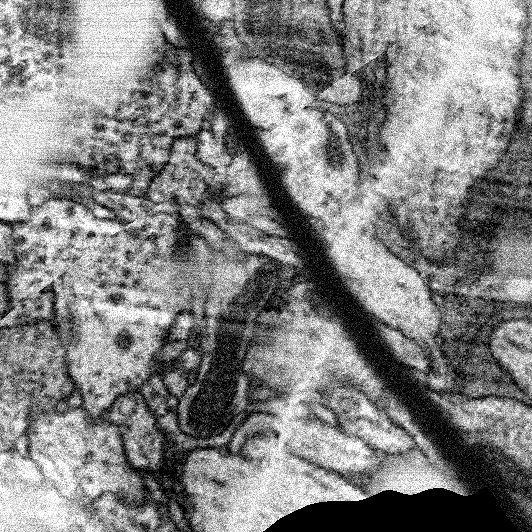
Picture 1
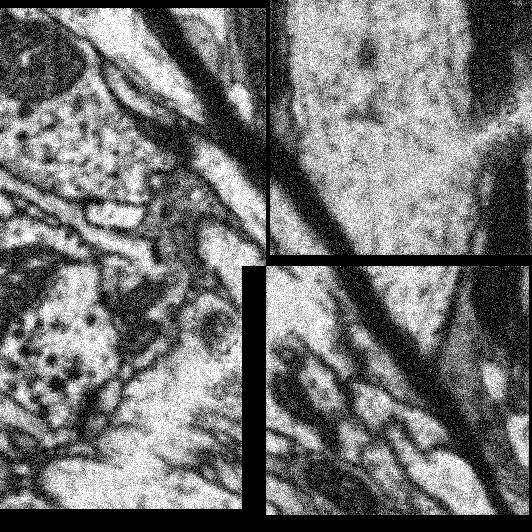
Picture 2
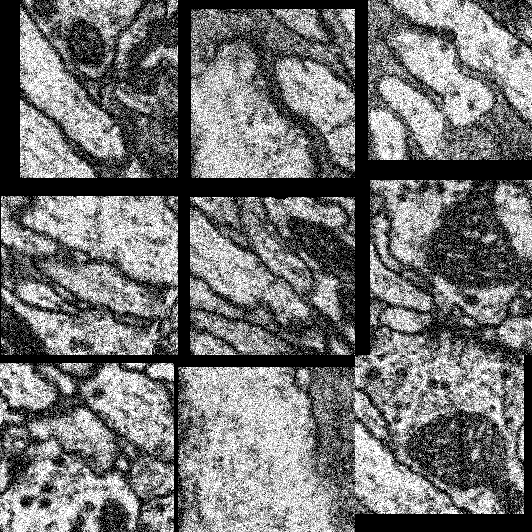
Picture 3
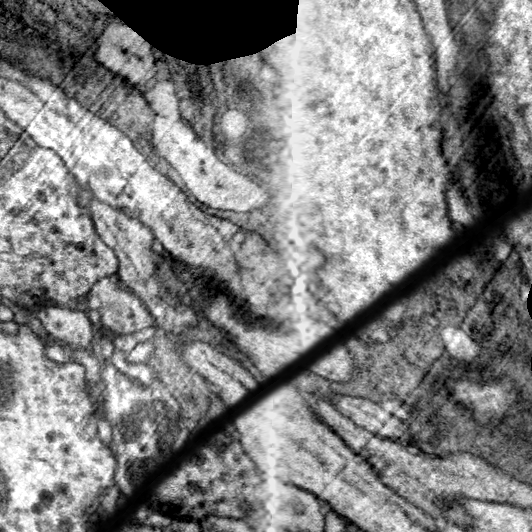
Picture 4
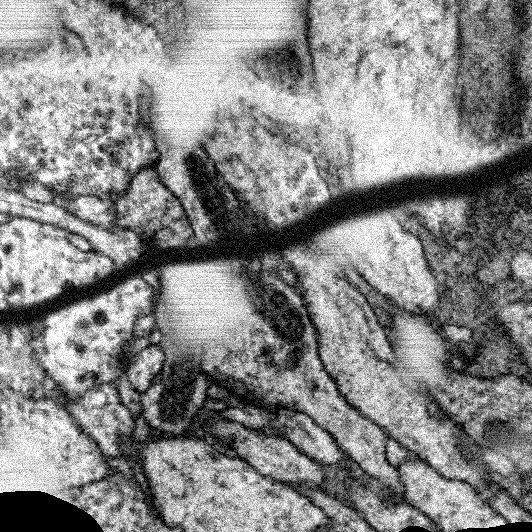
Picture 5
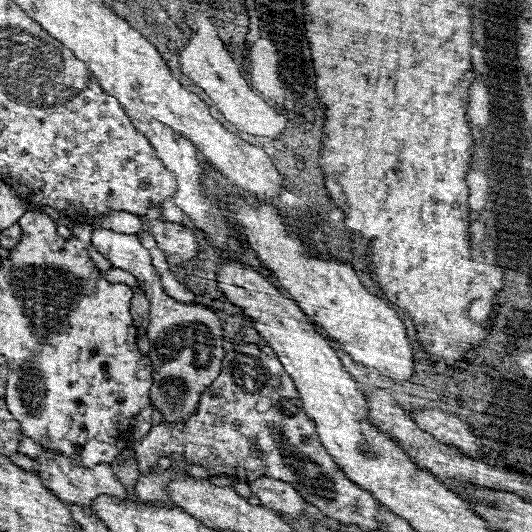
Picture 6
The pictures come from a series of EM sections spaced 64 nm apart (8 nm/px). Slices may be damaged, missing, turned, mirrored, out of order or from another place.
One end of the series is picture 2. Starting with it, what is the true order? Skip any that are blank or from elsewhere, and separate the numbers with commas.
2, 3, 6, 4, 5, 1

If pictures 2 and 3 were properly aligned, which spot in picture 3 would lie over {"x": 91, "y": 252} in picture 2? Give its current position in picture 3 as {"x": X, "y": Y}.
{"x": 424, "y": 286}

